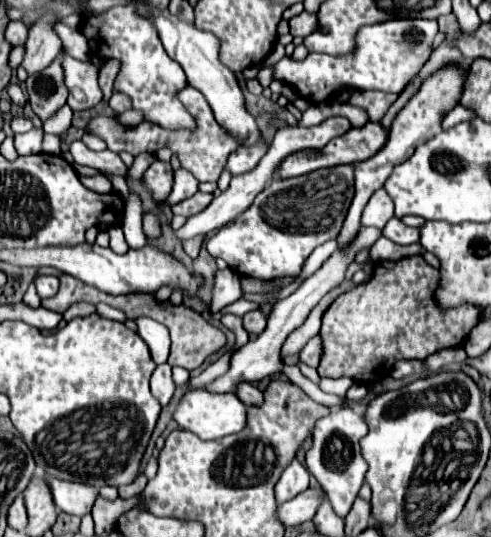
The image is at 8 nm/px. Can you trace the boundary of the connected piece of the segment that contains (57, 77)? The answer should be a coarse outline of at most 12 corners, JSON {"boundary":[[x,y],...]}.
{"boundary":[[64,51],[26,79],[28,101],[46,121],[68,97]]}

